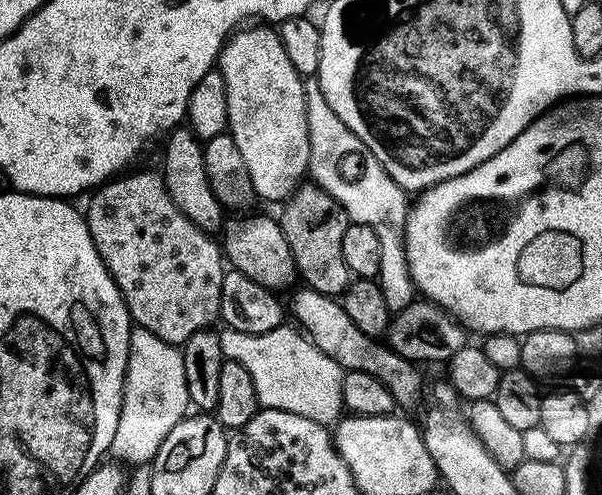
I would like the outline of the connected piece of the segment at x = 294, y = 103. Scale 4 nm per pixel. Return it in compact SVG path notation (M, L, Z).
M247 29L236 30L228 38L217 60L217 69L223 75L227 90L227 126L237 149L241 149L241 157L247 166L254 194L283 201L300 186L299 178L308 174L311 161L313 136L307 128L307 99L303 96L304 80L296 71L293 61L289 61L289 53L278 30L243 30Z

